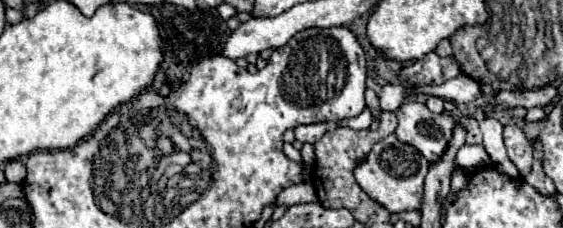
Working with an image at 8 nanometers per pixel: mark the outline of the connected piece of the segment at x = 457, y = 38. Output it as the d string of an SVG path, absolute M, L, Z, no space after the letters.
M464 27L464 29L458 29L450 37L450 43L452 43L452 49L454 49L454 59L462 67L462 73L472 77L478 83L492 85L496 91L500 91L500 89L514 89L510 83L500 81L496 75L492 75L486 69L482 57L476 51L476 39L480 35L484 35L480 27Z

